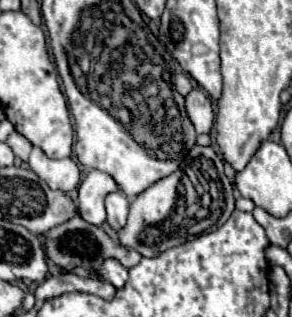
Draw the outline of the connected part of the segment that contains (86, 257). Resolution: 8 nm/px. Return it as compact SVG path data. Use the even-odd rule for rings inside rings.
M75 216L75 218L71 218L69 222L51 228L51 230L45 232L43 236L45 236L45 240L43 240L43 250L45 250L47 260L51 260L53 264L57 264L57 266L63 268L65 272L71 272L71 270L77 268L77 266L89 270L89 268L93 268L93 266L103 264L103 262L109 260L109 258L119 260L125 268L133 268L133 266L139 264L139 260L141 260L141 254L139 254L139 252L135 252L133 248L123 248L123 246L121 246L117 240L113 240L101 226L87 224L81 216Z

